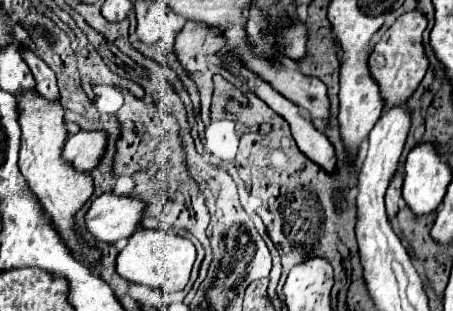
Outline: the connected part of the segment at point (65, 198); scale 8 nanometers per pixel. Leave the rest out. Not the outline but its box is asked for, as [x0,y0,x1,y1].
[16,90,98,266]

